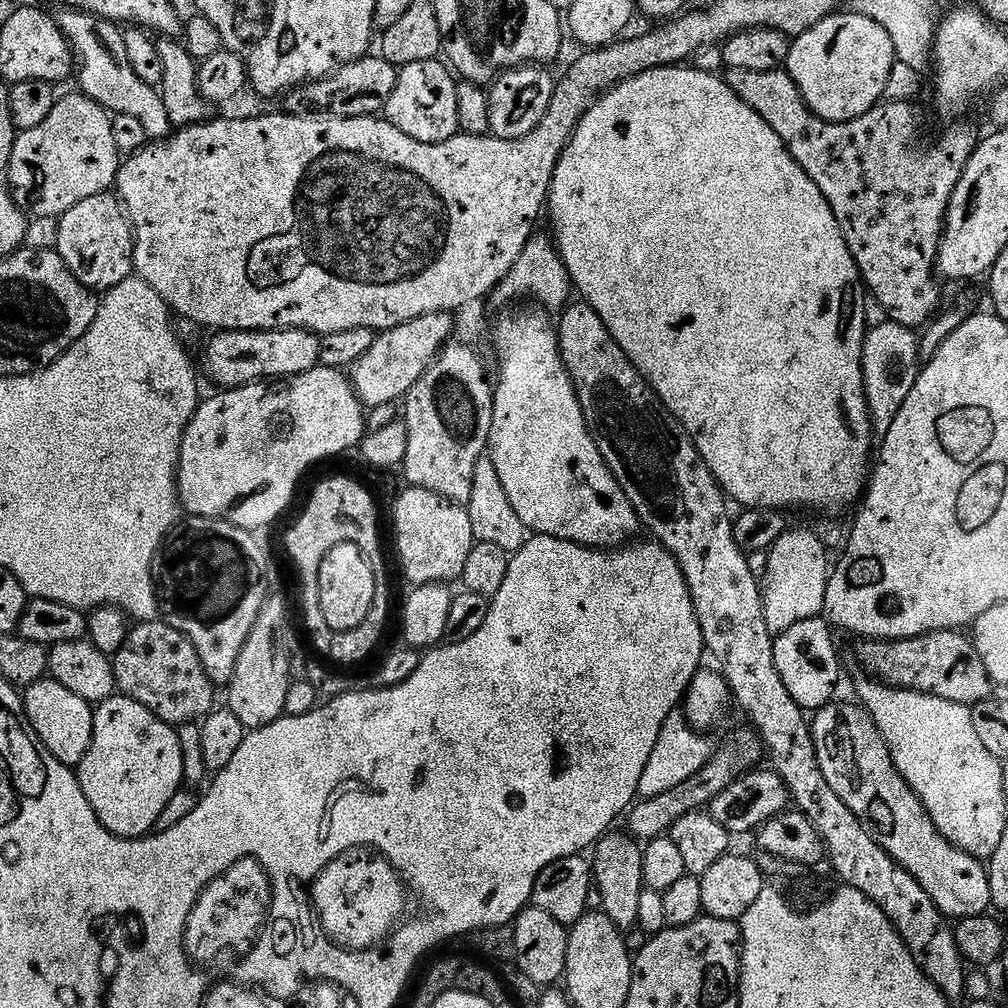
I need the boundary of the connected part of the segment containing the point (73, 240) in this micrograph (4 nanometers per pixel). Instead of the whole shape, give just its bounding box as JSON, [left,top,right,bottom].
[54,194,136,290]

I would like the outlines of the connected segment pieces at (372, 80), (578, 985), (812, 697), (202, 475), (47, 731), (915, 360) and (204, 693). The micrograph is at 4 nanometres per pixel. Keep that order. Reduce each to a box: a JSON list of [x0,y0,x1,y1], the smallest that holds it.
[[287,54,397,117],[564,910,634,1000],[773,617,840,712],[178,366,366,530],[22,678,96,766],[863,320,920,438],[114,622,217,726]]

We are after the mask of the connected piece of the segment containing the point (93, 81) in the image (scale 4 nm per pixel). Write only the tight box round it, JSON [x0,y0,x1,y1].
[58,10,174,141]

